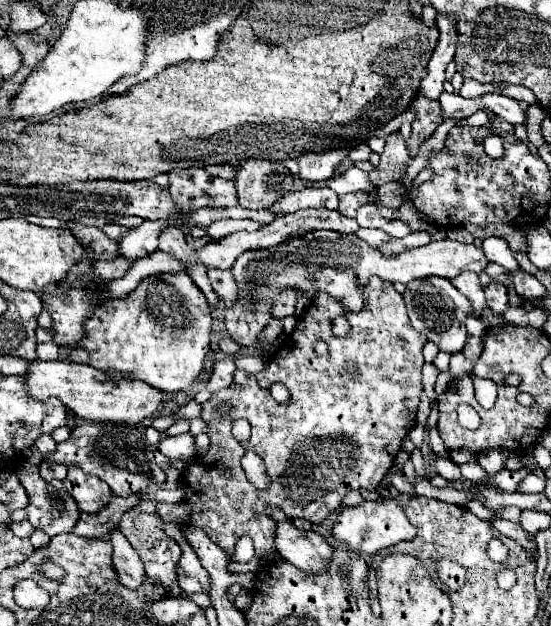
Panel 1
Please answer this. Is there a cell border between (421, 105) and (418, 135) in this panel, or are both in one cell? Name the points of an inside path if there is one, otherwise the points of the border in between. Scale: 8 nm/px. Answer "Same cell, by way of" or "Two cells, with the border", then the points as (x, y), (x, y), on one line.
Same cell, by way of (423, 133)

